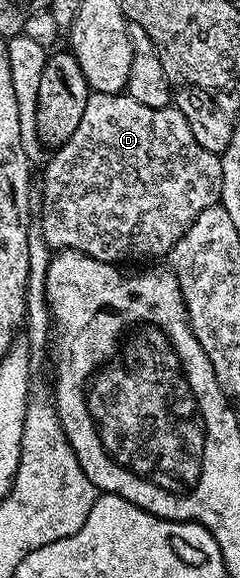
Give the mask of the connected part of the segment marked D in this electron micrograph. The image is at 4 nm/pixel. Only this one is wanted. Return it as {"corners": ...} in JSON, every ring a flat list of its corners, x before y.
{"corners":[[92,92,91,98,85,103,85,115,81,115,81,123,77,123,77,131,69,135,65,144,50,154,51,162,43,173,43,214,38,214,37,229,43,232,43,241,52,245,52,250,72,249,78,253,97,259,98,261,131,261,134,257,155,257,158,253,170,254,171,249,181,239,183,232,188,229,210,205,220,200,223,187,223,163,218,153,205,151,197,139,193,139,193,131,189,131,189,123,185,123,185,115,174,107,154,109,145,107,145,103,137,103,137,99,117,93]]}

